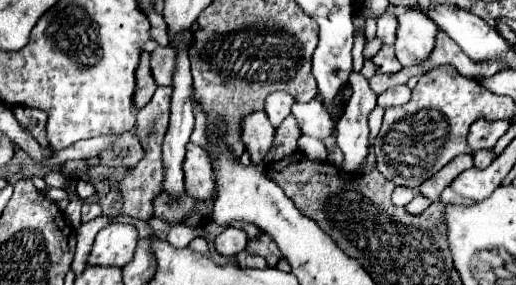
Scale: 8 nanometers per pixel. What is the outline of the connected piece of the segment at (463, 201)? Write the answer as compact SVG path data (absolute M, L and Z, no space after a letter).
M447 187L443 190L439 200L444 204L459 204L464 206L469 206L475 201L467 198L463 198L452 191L450 187Z

